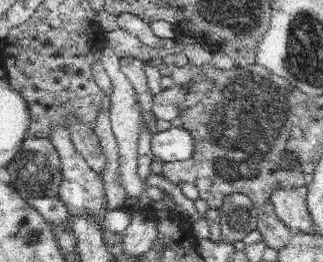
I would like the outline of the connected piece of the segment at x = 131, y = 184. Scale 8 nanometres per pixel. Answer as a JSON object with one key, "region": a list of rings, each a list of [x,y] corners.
{"region":[[[106,44],[102,49],[101,55],[98,60],[105,68],[107,74],[110,77],[112,85],[112,93],[108,96],[110,98],[109,117],[110,124],[116,141],[118,142],[119,152],[119,182],[121,182],[122,188],[127,192],[129,197],[138,197],[143,189],[144,182],[138,176],[137,164],[138,164],[138,140],[140,134],[140,119],[141,109],[140,104],[137,101],[135,88],[132,83],[127,79],[127,76],[121,71],[120,57],[111,49],[111,46]]]}

